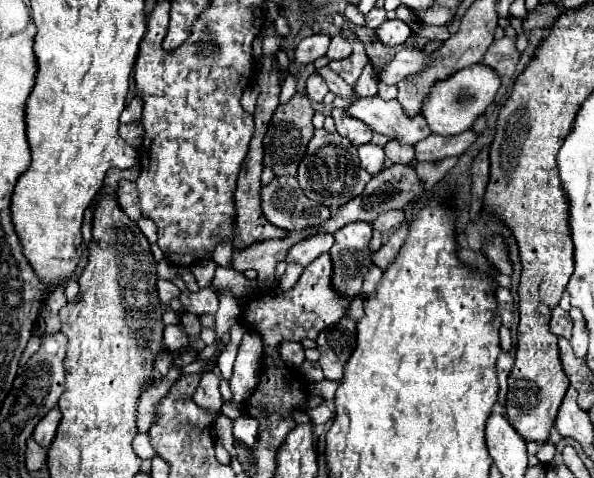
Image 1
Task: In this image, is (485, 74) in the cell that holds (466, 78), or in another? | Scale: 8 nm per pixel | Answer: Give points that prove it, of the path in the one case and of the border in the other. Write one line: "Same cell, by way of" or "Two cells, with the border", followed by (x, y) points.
Same cell, by way of (475, 83)

